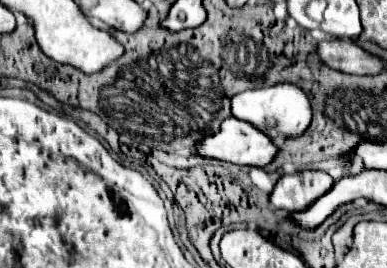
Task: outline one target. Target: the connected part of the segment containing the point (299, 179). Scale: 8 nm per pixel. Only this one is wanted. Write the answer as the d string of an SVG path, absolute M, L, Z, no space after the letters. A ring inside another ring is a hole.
M295 171L277 181L271 193L271 203L275 209L297 213L299 209L307 209L315 197L327 193L333 183L331 175L323 171Z

